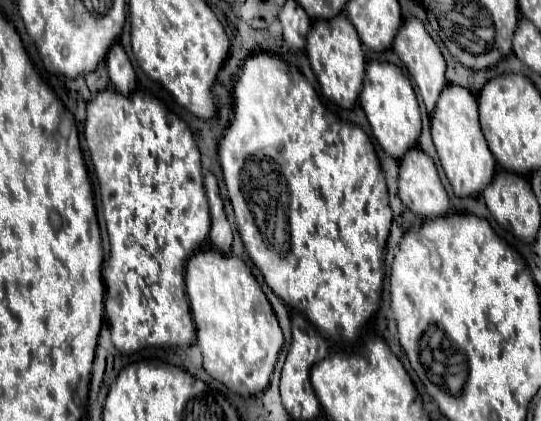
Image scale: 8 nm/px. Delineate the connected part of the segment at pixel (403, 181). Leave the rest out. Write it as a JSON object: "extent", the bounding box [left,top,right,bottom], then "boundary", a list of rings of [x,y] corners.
{"extent":[399,147,449,219],"boundary":[[[419,147],[409,149],[399,167],[399,199],[427,219],[449,213],[449,197],[433,159]]]}

